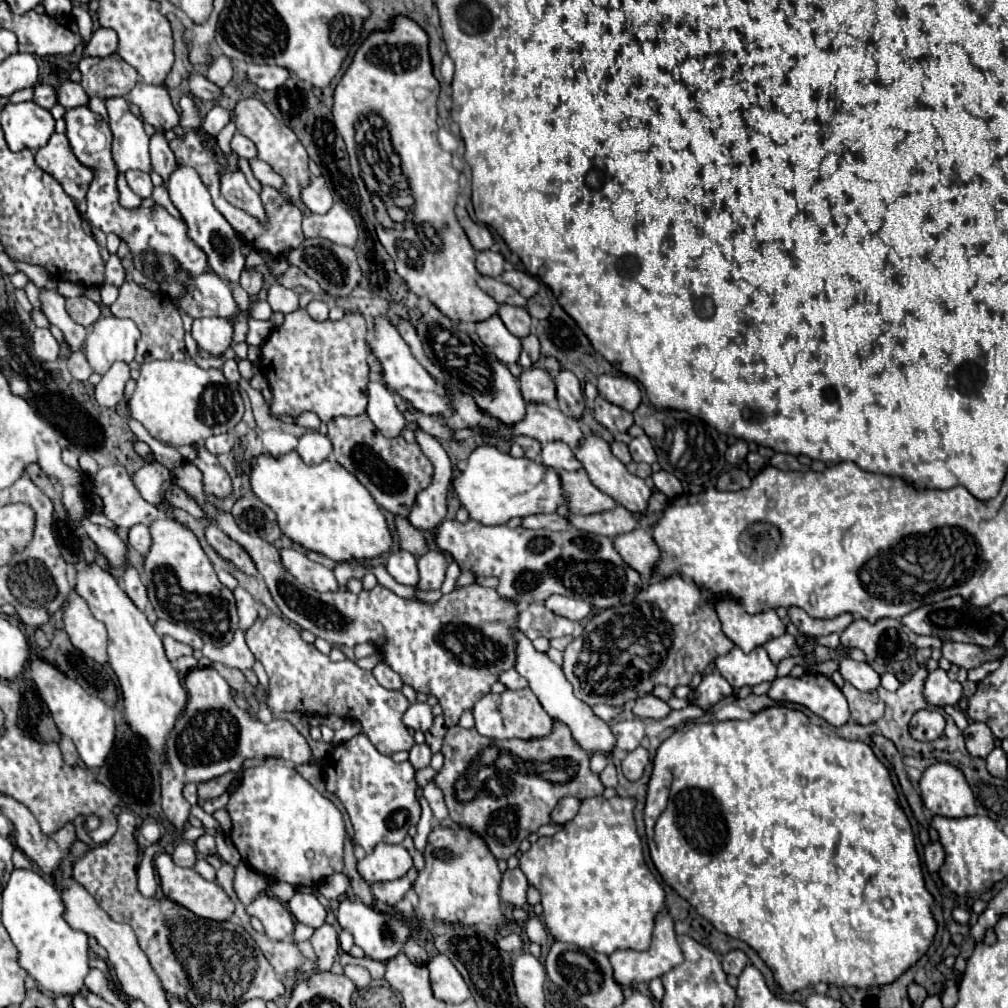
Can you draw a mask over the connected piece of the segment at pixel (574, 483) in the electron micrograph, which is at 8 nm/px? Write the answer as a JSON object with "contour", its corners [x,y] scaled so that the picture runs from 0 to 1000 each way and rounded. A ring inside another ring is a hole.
{"contour":[[[580,466],[572,468],[555,468],[557,482],[563,494],[564,508],[568,510],[590,510],[608,506],[612,500],[606,492],[590,484]]]}

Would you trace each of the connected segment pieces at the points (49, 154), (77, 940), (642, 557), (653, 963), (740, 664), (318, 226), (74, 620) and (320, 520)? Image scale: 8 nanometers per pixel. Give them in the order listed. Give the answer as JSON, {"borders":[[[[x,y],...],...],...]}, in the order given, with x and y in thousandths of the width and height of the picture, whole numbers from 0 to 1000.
{"borders":[[[[55,131],[49,141],[37,149],[35,161],[41,169],[51,173],[74,200],[84,196],[94,173],[74,157],[64,133]]],[[[35,863],[11,865],[3,883],[3,917],[19,942],[19,956],[39,976],[41,982],[53,986],[78,986],[82,970],[88,964],[88,938],[82,925],[72,923],[63,911],[64,899],[61,885]]],[[[628,526],[624,530],[616,530],[608,534],[612,548],[618,556],[632,565],[638,573],[646,573],[650,567],[652,558],[656,556],[656,548],[648,536],[648,530],[642,526]]],[[[662,905],[652,907],[650,913],[650,923],[648,923],[648,935],[644,938],[644,942],[640,944],[632,944],[632,942],[612,942],[604,948],[606,958],[608,958],[608,966],[614,978],[628,978],[628,976],[642,976],[650,970],[656,970],[660,964],[664,964],[666,960],[670,960],[672,956],[676,956],[678,946],[676,940],[672,937],[670,931],[670,923],[668,923],[668,913]]],[[[729,641],[719,651],[711,651],[709,663],[727,683],[749,681],[755,677],[767,677],[769,669],[771,669],[771,663],[763,655],[757,641],[749,643],[743,649],[739,649],[735,643]]],[[[333,198],[324,212],[320,214],[307,212],[301,216],[301,234],[303,236],[318,234],[332,242],[350,246],[355,238],[356,229],[350,213]]],[[[74,587],[68,591],[66,603],[63,605],[63,619],[74,643],[98,659],[106,657],[106,625]]],[[[295,448],[279,454],[255,452],[249,466],[249,486],[273,510],[291,538],[318,548],[332,558],[358,558],[386,550],[390,534],[382,512],[364,484],[332,456],[305,462]]]]}

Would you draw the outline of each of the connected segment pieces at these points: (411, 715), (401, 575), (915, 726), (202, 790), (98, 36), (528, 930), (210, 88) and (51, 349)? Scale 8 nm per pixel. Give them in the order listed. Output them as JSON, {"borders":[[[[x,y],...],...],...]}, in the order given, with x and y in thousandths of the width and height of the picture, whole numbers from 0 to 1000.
{"borders":[[[[412,696],[400,710],[400,718],[418,726],[424,726],[430,718],[430,706],[424,696]]],[[[396,546],[386,550],[384,554],[384,565],[386,569],[396,577],[396,579],[404,579],[404,581],[412,581],[416,575],[416,567],[414,567],[414,556],[408,548]]],[[[912,704],[902,716],[902,728],[908,734],[924,736],[938,724],[938,712],[930,704]]],[[[225,766],[223,770],[217,770],[217,772],[211,772],[211,774],[205,774],[205,776],[195,778],[197,792],[207,794],[207,792],[215,792],[215,790],[219,790],[219,788],[225,784],[225,780],[227,780],[229,774],[231,774],[231,768]]],[[[98,28],[92,32],[88,44],[84,46],[84,56],[110,56],[116,50],[116,32],[110,28]]],[[[527,909],[521,917],[521,927],[527,935],[533,935],[535,938],[543,937],[543,923],[539,919],[539,915],[533,911],[533,909]]],[[[195,71],[188,73],[188,91],[189,91],[189,95],[193,95],[197,99],[209,99],[209,101],[219,95],[219,87]]],[[[37,325],[33,331],[35,351],[41,357],[57,357],[59,353],[59,339],[53,335],[49,325]]]]}

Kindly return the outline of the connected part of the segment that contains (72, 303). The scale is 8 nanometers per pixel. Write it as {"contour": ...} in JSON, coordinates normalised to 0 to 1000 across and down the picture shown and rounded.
{"contour":[[[84,294],[68,296],[64,306],[66,306],[68,313],[70,313],[76,321],[80,321],[80,323],[84,323],[84,325],[88,325],[88,323],[100,313],[98,304],[96,304],[94,300],[90,300],[88,296],[84,296]]]}

